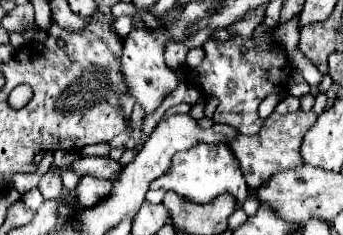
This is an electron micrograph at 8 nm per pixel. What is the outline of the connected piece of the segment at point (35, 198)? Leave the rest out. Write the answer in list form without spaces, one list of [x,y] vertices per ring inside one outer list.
[[[34,188],[34,190],[26,192],[22,198],[24,198],[26,208],[30,208],[30,210],[38,210],[38,208],[40,208],[40,204],[44,202],[44,198],[42,198],[42,194],[40,194],[40,190],[38,190],[38,188]]]

